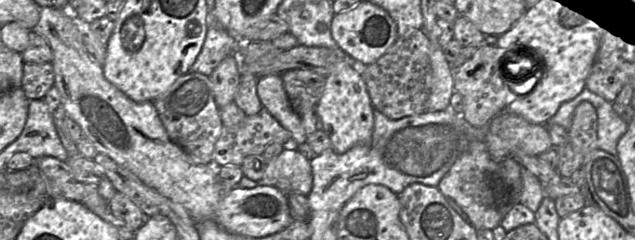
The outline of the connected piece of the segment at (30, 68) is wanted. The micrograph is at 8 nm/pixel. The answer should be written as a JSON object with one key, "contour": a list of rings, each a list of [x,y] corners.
{"contour":[[[24,63],[21,87],[29,100],[43,99],[54,84],[55,75],[51,63]]]}

